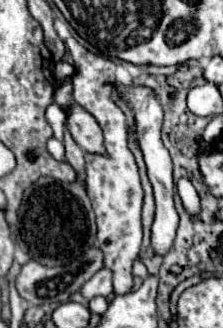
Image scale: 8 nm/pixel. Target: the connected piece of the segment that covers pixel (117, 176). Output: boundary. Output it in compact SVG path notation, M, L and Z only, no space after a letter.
M69 38L67 48L73 56L73 66L75 66L75 74L73 74L73 100L83 106L89 114L93 114L93 118L99 122L101 130L103 130L103 144L105 144L105 154L85 154L85 164L87 164L87 194L91 198L95 216L97 216L97 246L101 248L103 256L105 256L105 268L109 268L113 272L113 288L115 294L125 294L131 290L133 286L133 276L131 276L131 266L135 262L135 258L139 256L139 248L141 248L141 204L143 204L143 188L141 188L141 180L139 180L139 168L137 162L133 158L133 152L127 146L127 122L125 122L125 114L121 112L121 108L113 102L111 92L113 92L113 84L111 78L115 78L115 62L95 56L91 54L87 48L83 48L75 38Z

